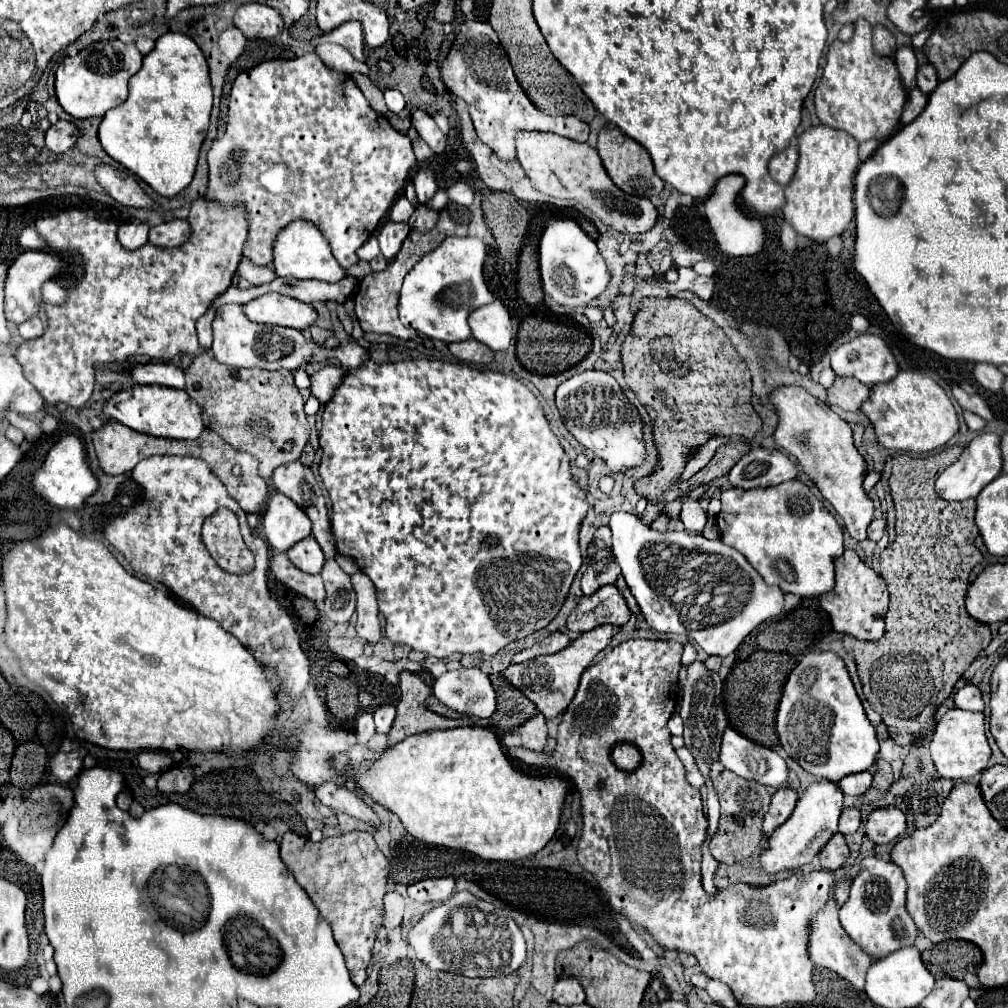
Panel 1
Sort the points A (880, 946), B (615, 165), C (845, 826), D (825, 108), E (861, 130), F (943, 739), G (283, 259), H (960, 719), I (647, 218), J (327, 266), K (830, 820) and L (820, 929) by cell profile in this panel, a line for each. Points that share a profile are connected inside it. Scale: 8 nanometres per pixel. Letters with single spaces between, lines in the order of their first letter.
A
B
C
D E
F H
G J
I
K
L

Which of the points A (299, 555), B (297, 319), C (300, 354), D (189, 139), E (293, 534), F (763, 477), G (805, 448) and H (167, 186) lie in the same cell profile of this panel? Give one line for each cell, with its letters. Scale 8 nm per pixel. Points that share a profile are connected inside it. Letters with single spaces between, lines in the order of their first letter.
A
B
C
D H
E
F
G

